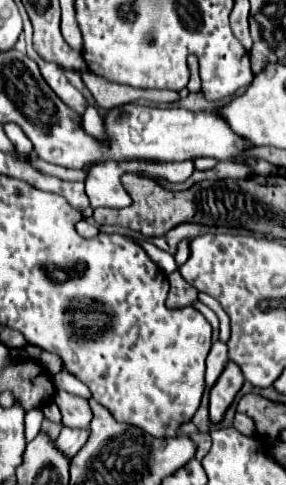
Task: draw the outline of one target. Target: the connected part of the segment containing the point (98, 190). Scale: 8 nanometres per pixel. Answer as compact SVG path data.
M102 163L90 167L86 177L86 195L90 197L92 209L121 209L132 203L131 197L122 192L122 173L142 173L142 163Z

